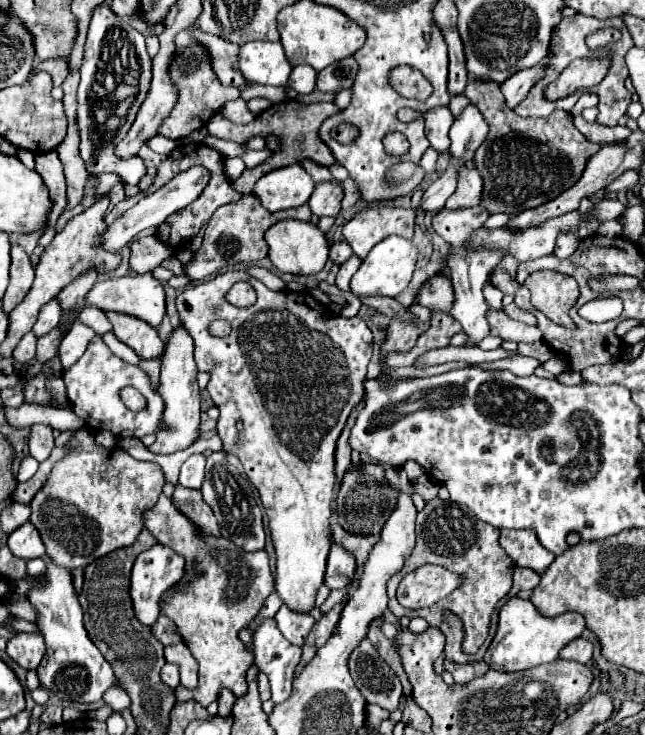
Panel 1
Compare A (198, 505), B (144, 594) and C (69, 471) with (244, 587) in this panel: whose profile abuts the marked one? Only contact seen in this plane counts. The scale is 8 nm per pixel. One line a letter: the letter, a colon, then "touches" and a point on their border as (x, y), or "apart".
A: touches (191, 522)
B: touches (173, 550)
C: touches (148, 509)

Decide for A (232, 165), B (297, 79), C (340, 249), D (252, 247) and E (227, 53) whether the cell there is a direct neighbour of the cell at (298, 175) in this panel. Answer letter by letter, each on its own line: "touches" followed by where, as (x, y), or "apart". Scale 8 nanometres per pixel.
A: apart
B: apart
C: apart
D: touches (277, 210)
E: apart

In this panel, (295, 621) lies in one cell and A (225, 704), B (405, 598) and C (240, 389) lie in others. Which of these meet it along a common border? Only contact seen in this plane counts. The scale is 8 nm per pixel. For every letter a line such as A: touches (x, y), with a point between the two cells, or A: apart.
A: apart
B: apart
C: touches (294, 609)

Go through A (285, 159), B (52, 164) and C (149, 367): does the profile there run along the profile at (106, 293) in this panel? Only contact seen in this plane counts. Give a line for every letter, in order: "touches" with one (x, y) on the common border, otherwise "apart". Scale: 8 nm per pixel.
A: apart
B: apart
C: apart

